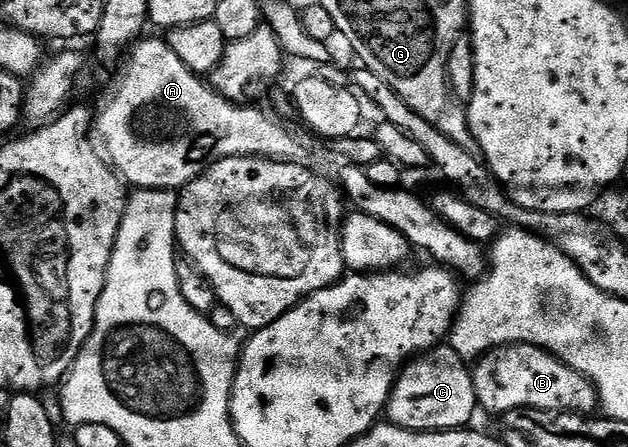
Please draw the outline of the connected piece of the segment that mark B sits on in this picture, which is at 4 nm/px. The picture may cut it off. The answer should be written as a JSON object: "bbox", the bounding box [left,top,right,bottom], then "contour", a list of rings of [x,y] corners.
{"bbox":[472,343,599,417],"contour":[[[507,343],[504,347],[494,347],[476,360],[472,367],[474,388],[478,406],[484,412],[491,411],[498,417],[505,416],[512,409],[540,409],[541,411],[573,411],[590,413],[599,406],[598,397],[589,381],[576,369],[564,365],[555,355],[549,355],[544,349],[527,343]]]}

